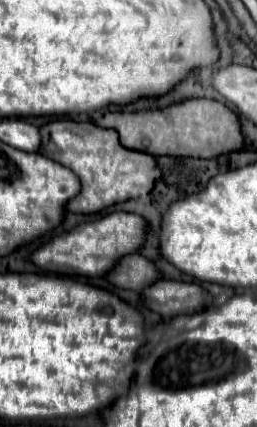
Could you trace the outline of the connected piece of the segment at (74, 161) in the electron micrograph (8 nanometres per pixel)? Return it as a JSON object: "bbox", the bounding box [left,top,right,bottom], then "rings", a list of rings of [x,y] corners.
{"bbox":[37,119,155,213],"rings":[[[63,119],[63,121],[45,123],[43,127],[39,127],[39,133],[41,133],[41,145],[37,153],[47,155],[53,161],[69,167],[81,181],[79,195],[67,201],[67,211],[97,213],[103,207],[145,195],[153,189],[153,181],[155,181],[153,155],[125,149],[119,143],[115,129],[101,129],[91,123],[77,123]]]}

